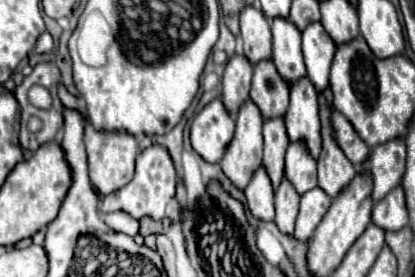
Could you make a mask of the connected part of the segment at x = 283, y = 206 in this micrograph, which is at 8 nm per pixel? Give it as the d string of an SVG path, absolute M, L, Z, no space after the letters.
M284 179L282 185L276 189L276 219L274 223L284 235L294 235L294 223L298 217L298 203L300 195L294 187Z

